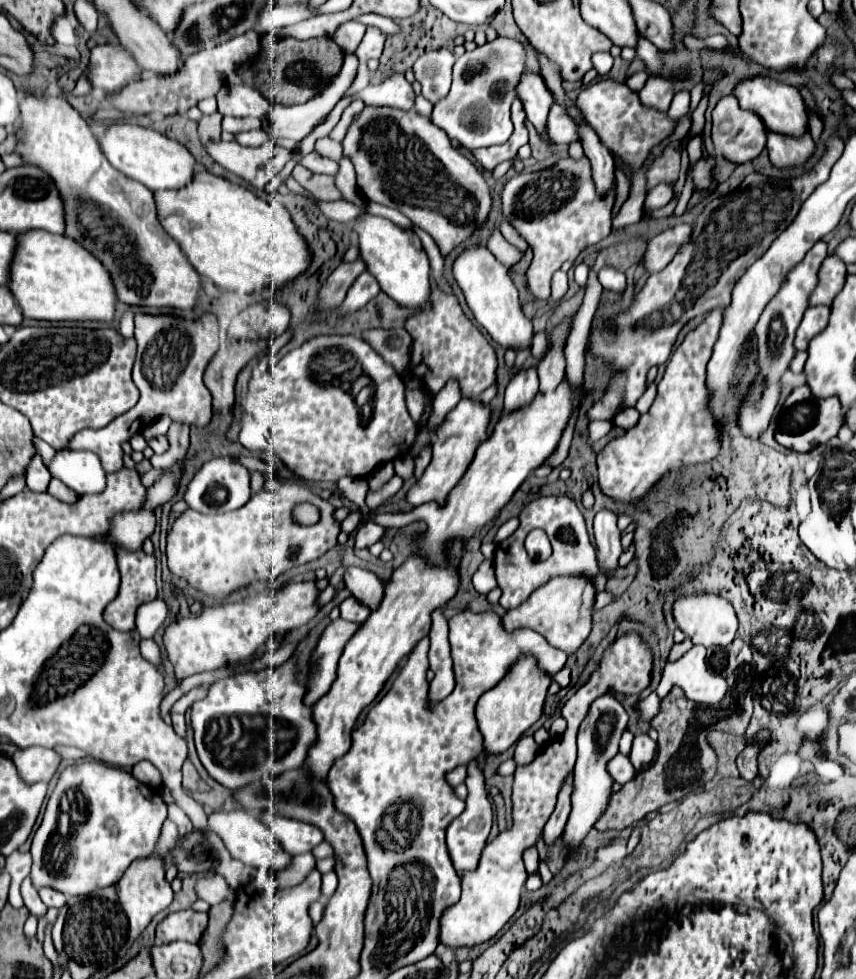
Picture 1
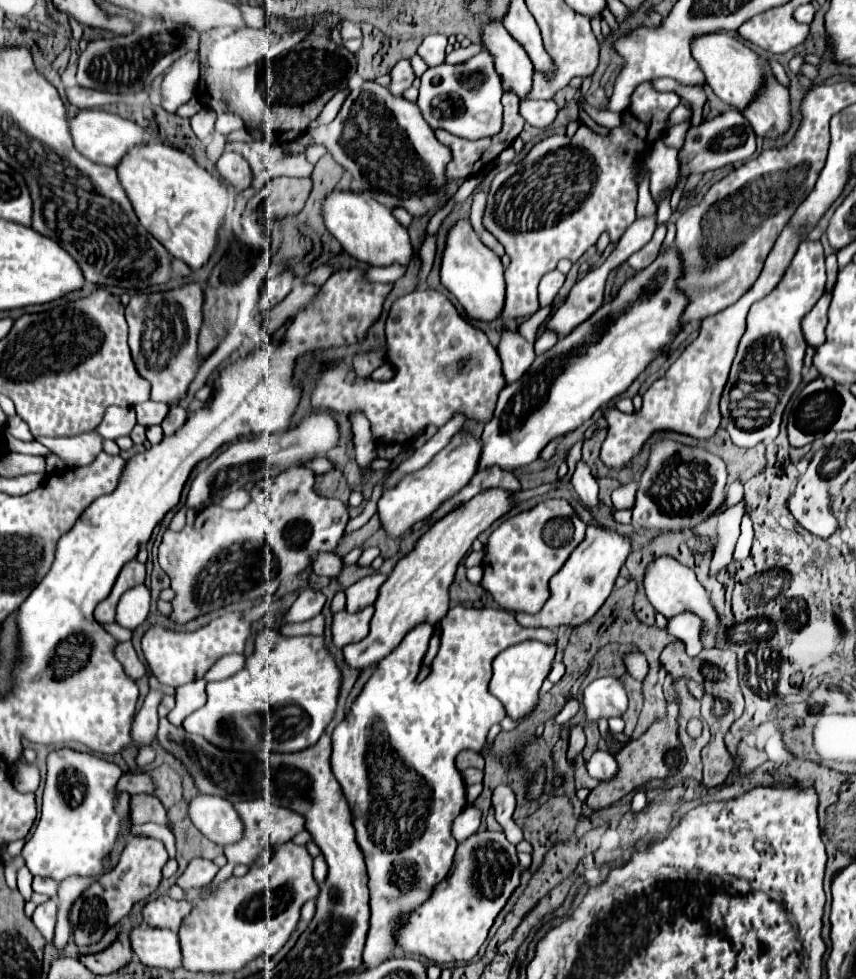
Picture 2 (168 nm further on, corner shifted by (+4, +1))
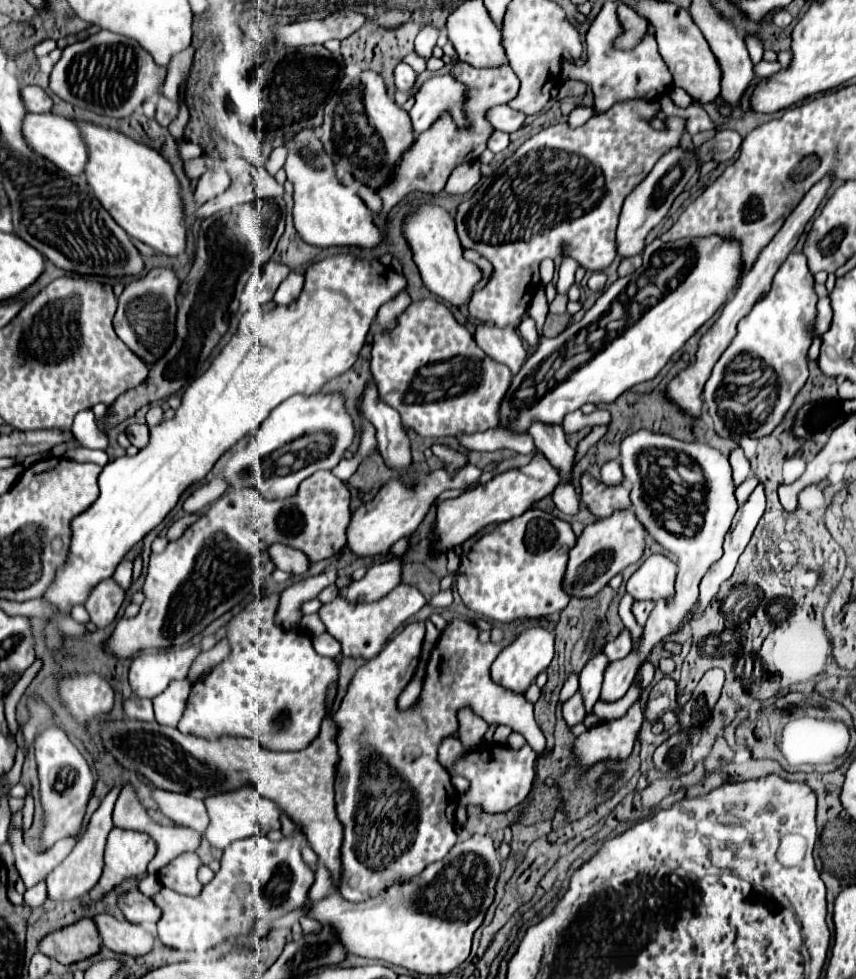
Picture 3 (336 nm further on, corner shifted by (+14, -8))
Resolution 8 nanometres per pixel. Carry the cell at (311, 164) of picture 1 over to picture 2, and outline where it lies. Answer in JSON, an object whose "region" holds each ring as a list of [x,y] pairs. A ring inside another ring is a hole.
{"region":[[[272,148],[272,154],[264,160],[266,168],[264,174],[268,178],[278,178],[278,176],[290,176],[290,178],[308,178],[312,172],[312,164],[306,162],[304,154],[300,156],[284,156],[280,148]]]}

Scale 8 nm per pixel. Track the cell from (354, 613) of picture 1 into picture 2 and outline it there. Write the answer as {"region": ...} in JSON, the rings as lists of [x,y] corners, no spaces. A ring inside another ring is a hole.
{"region":[[[374,572],[374,574],[354,582],[352,586],[348,586],[346,588],[346,610],[358,612],[358,610],[374,604],[378,598],[378,590],[386,582],[386,578],[388,578],[386,574]]]}

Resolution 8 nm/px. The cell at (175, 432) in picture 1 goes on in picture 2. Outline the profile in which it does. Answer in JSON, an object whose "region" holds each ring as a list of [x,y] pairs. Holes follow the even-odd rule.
{"region":[[[182,406],[170,408],[168,416],[162,420],[162,430],[164,430],[164,434],[168,436],[168,434],[176,432],[176,430],[186,422],[186,418],[188,418],[188,412],[186,412]]]}

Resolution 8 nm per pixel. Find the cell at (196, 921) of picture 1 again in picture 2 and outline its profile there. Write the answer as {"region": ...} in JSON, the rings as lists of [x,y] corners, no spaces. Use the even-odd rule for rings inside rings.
{"region":[[[160,896],[156,900],[150,900],[142,908],[142,918],[148,926],[158,926],[158,928],[170,928],[178,930],[182,918],[190,912],[188,902],[184,900],[172,900],[170,896]]]}

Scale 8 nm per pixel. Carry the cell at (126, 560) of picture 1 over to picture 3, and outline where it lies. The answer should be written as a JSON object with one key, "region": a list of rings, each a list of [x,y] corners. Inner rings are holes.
{"region":[[[110,577],[102,581],[92,593],[90,599],[86,601],[86,611],[90,613],[90,621],[98,627],[106,627],[114,621],[116,613],[120,611],[124,603],[126,591]]]}

